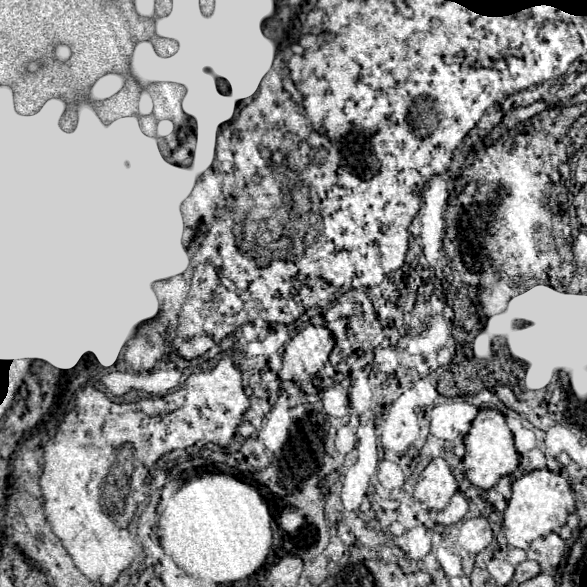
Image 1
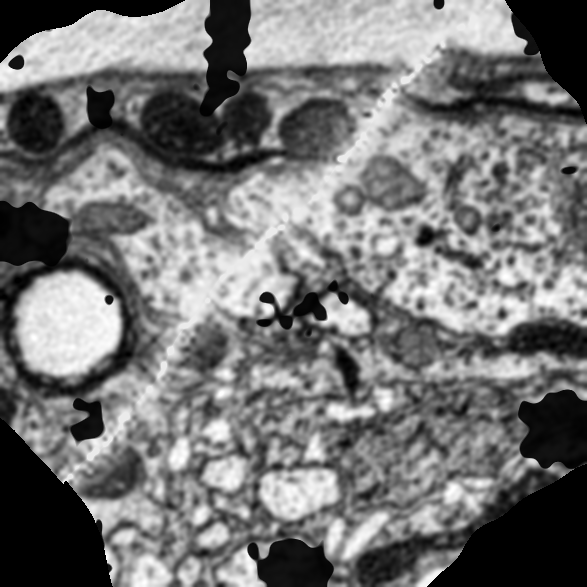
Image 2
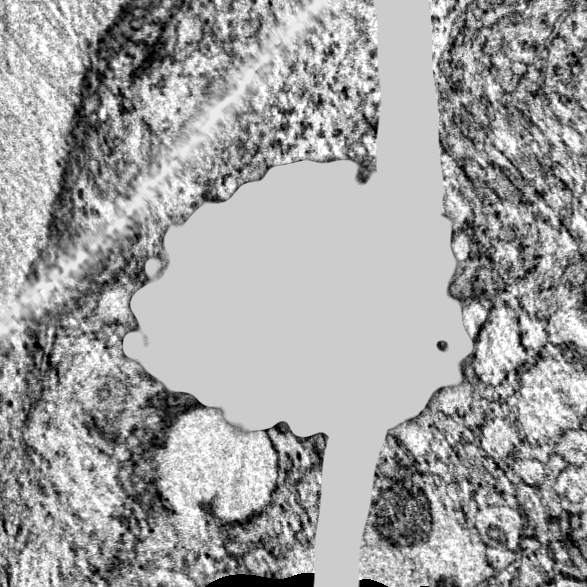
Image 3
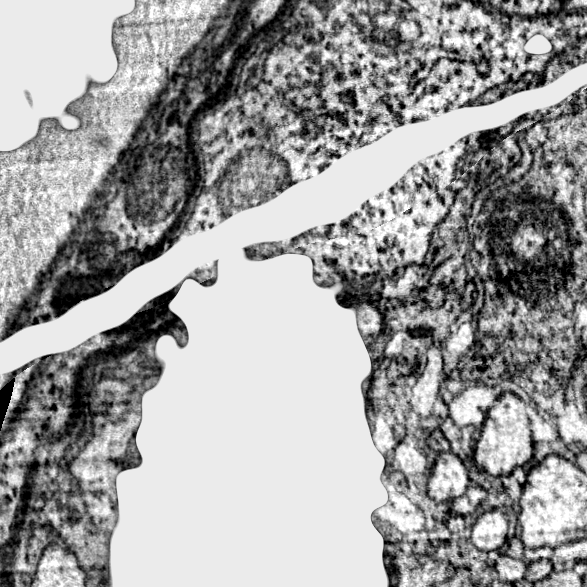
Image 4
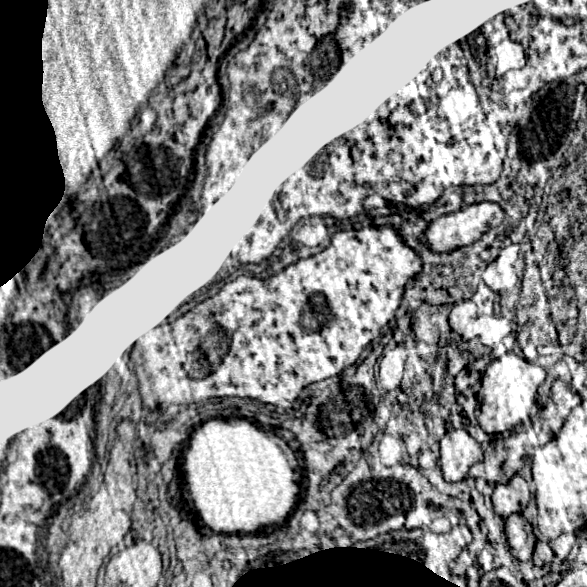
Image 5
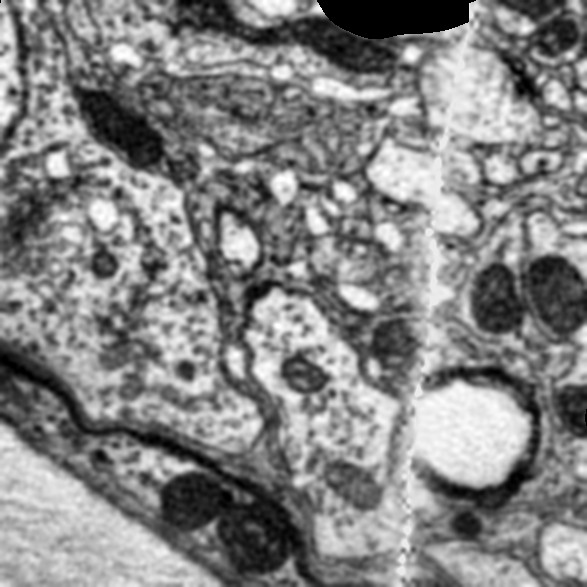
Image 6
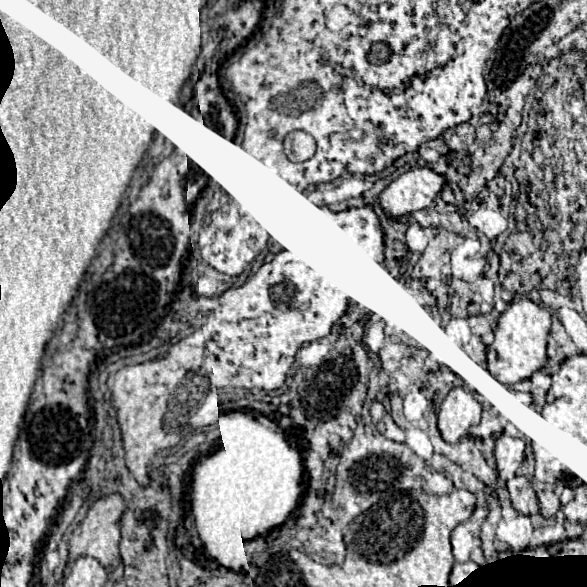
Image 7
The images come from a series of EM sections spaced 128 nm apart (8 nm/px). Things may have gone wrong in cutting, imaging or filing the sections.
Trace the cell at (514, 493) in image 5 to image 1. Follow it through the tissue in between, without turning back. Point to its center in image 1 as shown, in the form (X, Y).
(475, 535)

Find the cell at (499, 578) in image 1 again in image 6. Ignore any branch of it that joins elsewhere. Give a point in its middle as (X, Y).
(535, 160)

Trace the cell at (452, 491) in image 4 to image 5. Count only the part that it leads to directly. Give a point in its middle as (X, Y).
(459, 449)

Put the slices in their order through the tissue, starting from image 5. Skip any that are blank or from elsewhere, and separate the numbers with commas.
5, 6, 7, 2, 4, 3, 1

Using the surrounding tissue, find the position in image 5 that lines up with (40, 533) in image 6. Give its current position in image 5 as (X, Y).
(117, 35)

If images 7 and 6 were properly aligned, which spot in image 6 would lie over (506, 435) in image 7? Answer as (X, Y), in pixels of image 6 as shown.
(486, 169)

